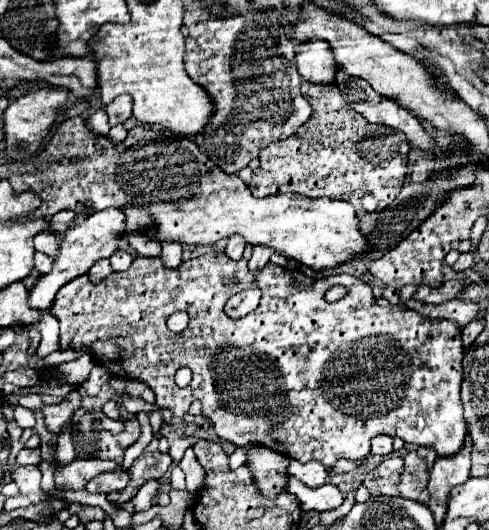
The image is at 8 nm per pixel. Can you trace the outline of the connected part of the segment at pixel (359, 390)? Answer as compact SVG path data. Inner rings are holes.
M207 253L201 255L197 259L189 259L183 261L179 267L171 269L167 265L163 265L163 261L159 257L137 257L133 261L133 265L123 271L123 273L111 273L105 281L101 281L99 285L93 285L89 281L87 275L81 275L73 281L69 281L65 287L59 289L53 307L51 307L51 315L61 323L61 335L59 335L59 345L61 351L65 349L83 349L87 347L89 355L95 359L95 363L101 363L109 369L111 375L121 377L121 379L137 379L141 383L145 383L147 387L153 389L153 393L157 395L157 407L159 409L169 409L173 413L173 417L183 419L187 415L187 409L193 401L201 401L201 413L213 423L215 433L225 439L231 441L235 445L247 445L247 443L257 443L263 447L269 447L273 451L279 451L291 459L297 459L301 463L307 463L311 459L319 461L321 465L325 465L325 469L331 469L337 459L345 457L345 459L361 459L367 457L371 453L371 439L377 435L389 435L389 437L401 437L405 443L415 443L419 447L433 447L437 451L437 455L453 455L463 447L463 439L467 435L467 427L463 421L463 403L459 397L459 385L463 381L463 341L461 341L461 327L455 321L445 321L445 319L427 319L423 315L419 315L417 311L411 309L389 309L389 307L379 307L375 303L373 291L367 283L363 283L361 279L353 277L353 275L329 275L329 277L307 277L301 269L289 269L289 267L277 267L267 263L259 273L247 273L247 287L251 287L251 283L255 283L255 287L259 287L263 291L263 299L259 309L255 309L253 313L249 313L243 319L229 319L223 311L227 299L231 297L231 291L237 291L235 287L227 287L223 285L223 277L229 277L229 257L223 253ZM333 285L343 285L349 289L349 295L337 303L327 303L325 301L325 293L327 289L331 289ZM173 311L187 311L191 321L189 327L179 333L173 335L165 321ZM181 367L189 367L193 371L193 381L189 383L189 387L179 389L175 385L175 371Z

